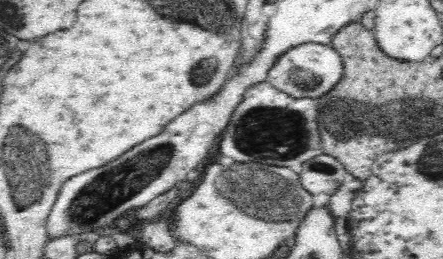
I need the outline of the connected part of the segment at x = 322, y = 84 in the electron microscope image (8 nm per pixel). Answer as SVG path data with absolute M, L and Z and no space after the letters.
M302 44L297 48L290 49L284 56L274 64L273 70L268 72L268 82L278 90L285 92L288 96L296 99L310 98L317 100L322 94L333 90L334 85L341 79L343 65L341 56L331 47L330 44Z

